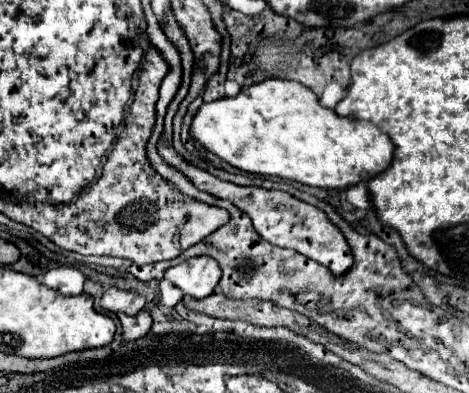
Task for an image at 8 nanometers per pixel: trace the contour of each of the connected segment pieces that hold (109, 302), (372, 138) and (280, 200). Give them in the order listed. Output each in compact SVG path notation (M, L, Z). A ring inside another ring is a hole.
M110 286L104 290L104 296L102 296L102 302L100 306L106 310L106 312L126 312L130 316L134 316L136 312L140 312L144 308L146 300L144 296L140 296L138 292L134 290L122 290L122 288L116 288L116 286Z
M280 78L242 88L234 98L204 104L192 120L192 140L244 172L282 176L320 188L368 182L394 158L394 144L384 130L372 122L342 118L320 106L310 88Z
M168 126L164 128L162 140L158 142L158 150L168 164L172 164L180 172L184 172L200 190L210 192L218 198L230 200L242 212L246 212L252 218L256 232L270 244L282 246L282 248L292 248L292 250L316 260L318 264L328 266L332 270L332 274L336 274L336 276L344 274L354 264L354 256L350 256L350 246L348 246L344 234L340 232L338 226L334 226L328 220L328 216L320 208L306 204L282 190L266 190L266 188L258 188L258 186L238 186L232 182L224 182L206 170L200 170L198 166L186 162L182 156L178 156L178 152L172 146L172 128L168 128Z

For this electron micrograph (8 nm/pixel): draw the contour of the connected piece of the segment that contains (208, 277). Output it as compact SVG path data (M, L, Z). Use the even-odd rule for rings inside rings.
M196 256L188 258L184 264L168 268L164 278L170 280L174 286L178 286L184 294L190 294L200 300L216 290L220 276L222 270L214 258Z

